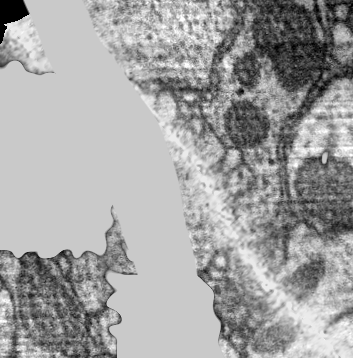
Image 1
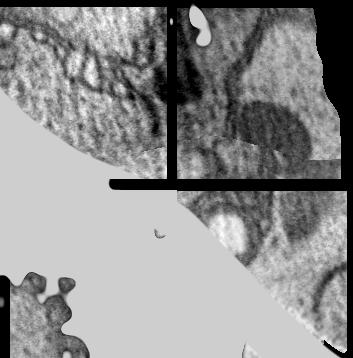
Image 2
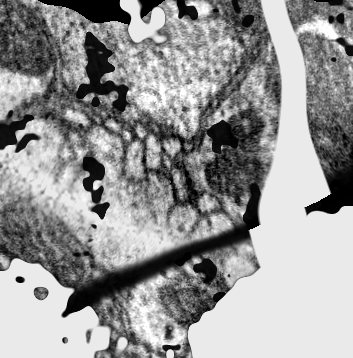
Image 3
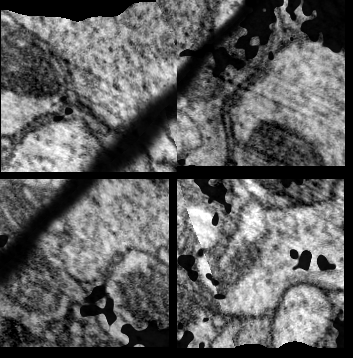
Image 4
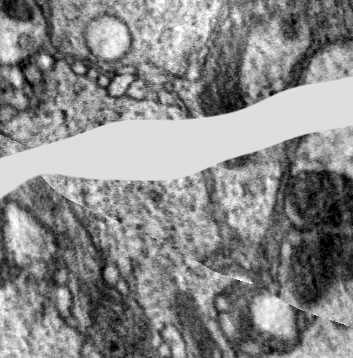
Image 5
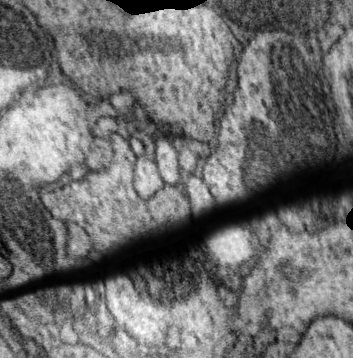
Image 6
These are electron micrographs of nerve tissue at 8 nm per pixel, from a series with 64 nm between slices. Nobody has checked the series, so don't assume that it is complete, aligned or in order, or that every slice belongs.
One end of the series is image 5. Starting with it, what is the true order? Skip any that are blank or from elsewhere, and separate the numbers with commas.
5, 2, 1, 3, 4, 6

